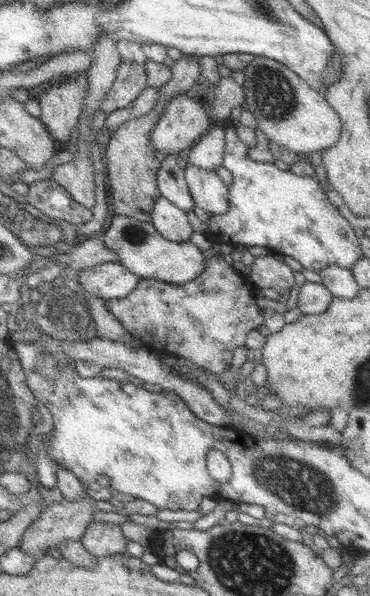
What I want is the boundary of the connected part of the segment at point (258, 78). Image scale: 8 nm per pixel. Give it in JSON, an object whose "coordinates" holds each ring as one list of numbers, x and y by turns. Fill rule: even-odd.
{"coordinates":[[262,57,253,58,253,61,242,71,245,75,245,82,242,84,245,90,244,108,255,117,257,121,256,129,261,130,272,144,300,155,322,152,338,142,339,135,341,135,339,116,327,102,324,94,311,88,302,77,297,76,283,64]]}

